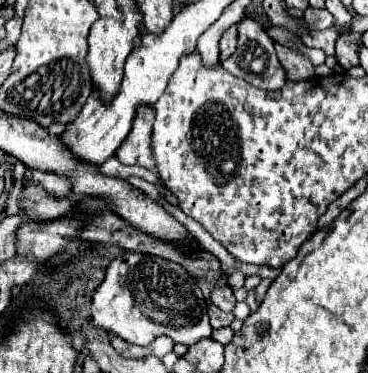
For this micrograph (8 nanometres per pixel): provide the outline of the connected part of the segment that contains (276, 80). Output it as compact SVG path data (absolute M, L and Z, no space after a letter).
M244 18L240 24L238 24L238 48L232 56L228 56L226 60L222 60L222 68L230 74L234 74L236 78L242 78L246 80L248 84L256 86L256 88L264 88L264 90L278 90L286 84L286 72L282 72L280 68L280 62L276 58L276 52L274 52L274 42L272 38L250 18Z

